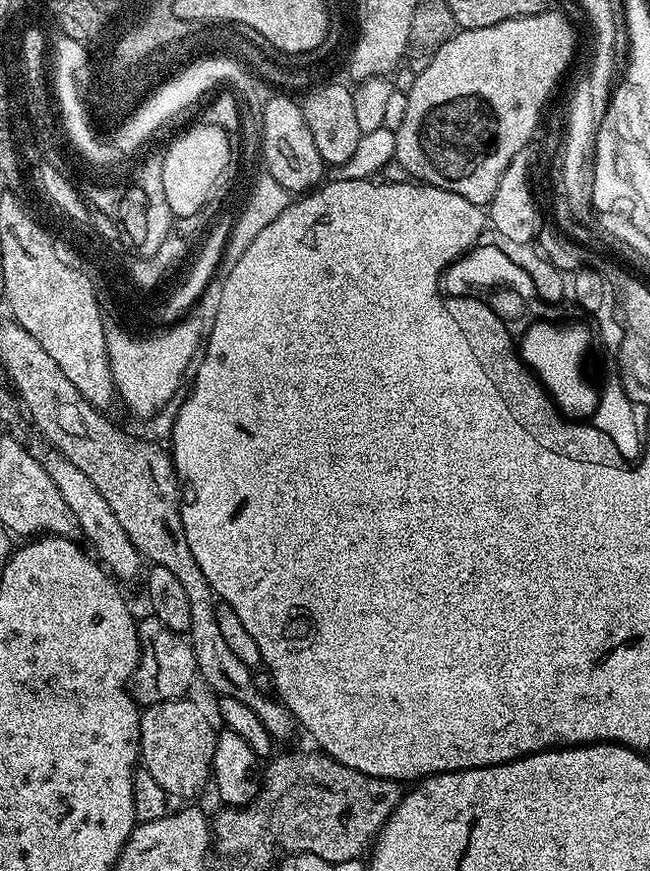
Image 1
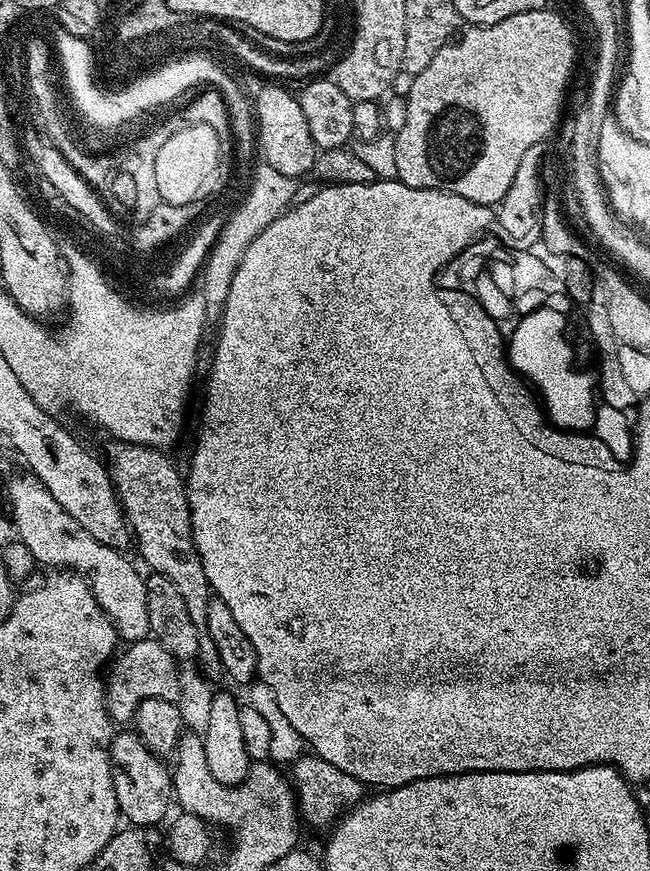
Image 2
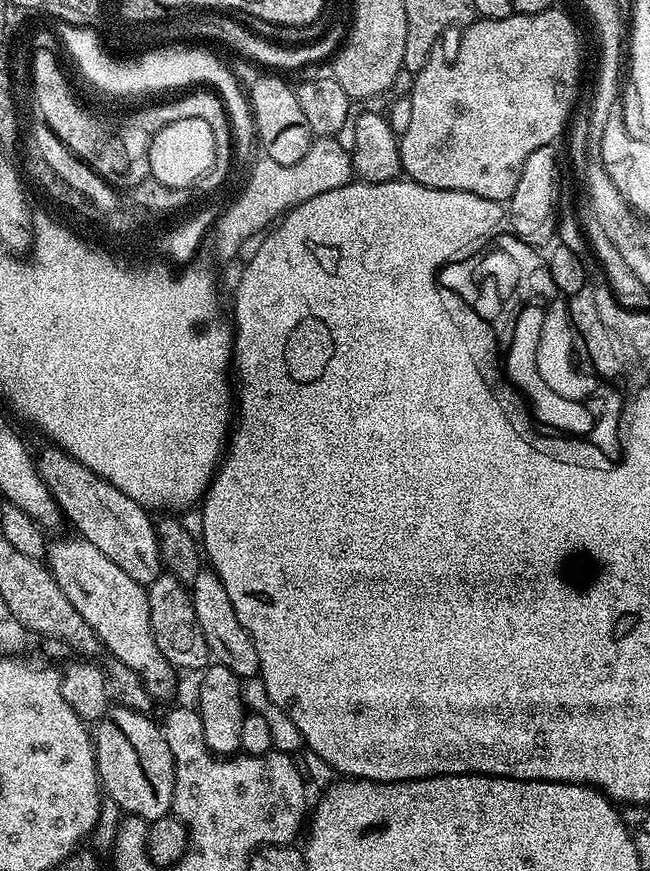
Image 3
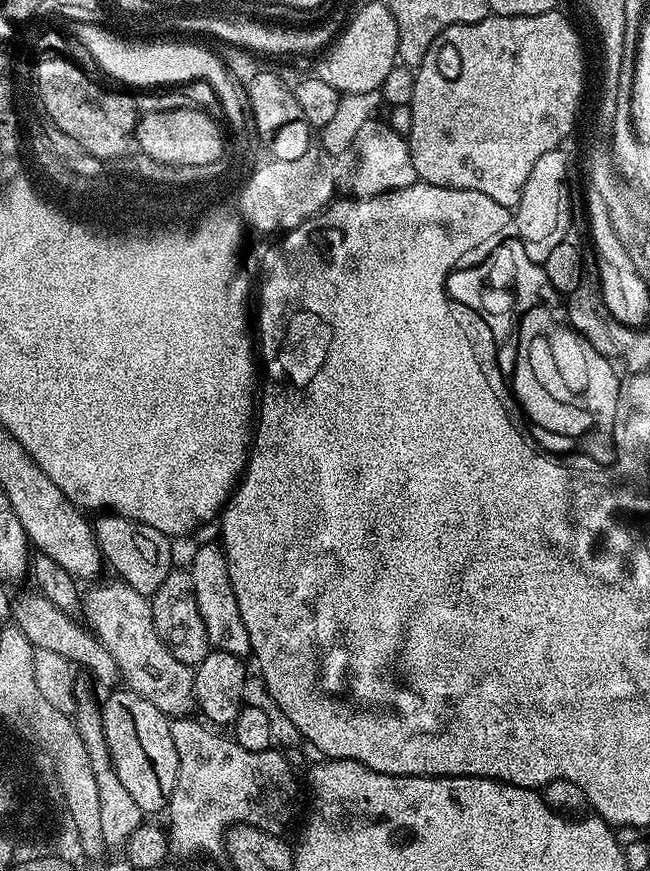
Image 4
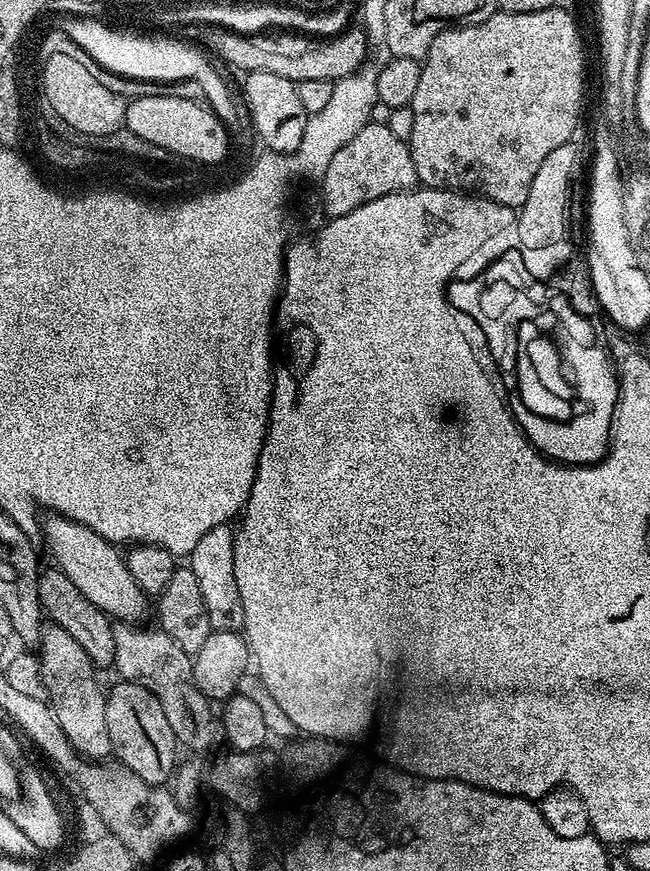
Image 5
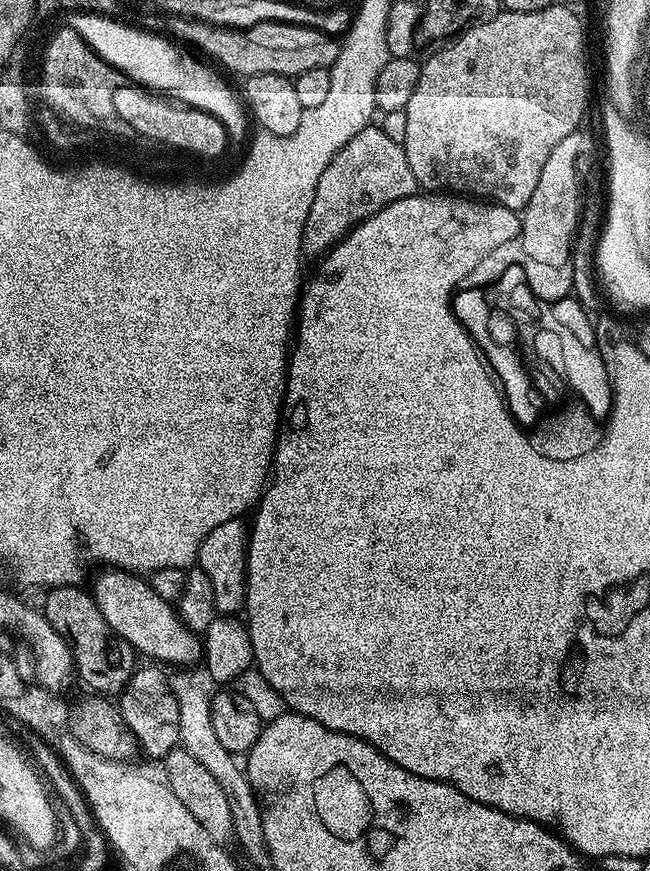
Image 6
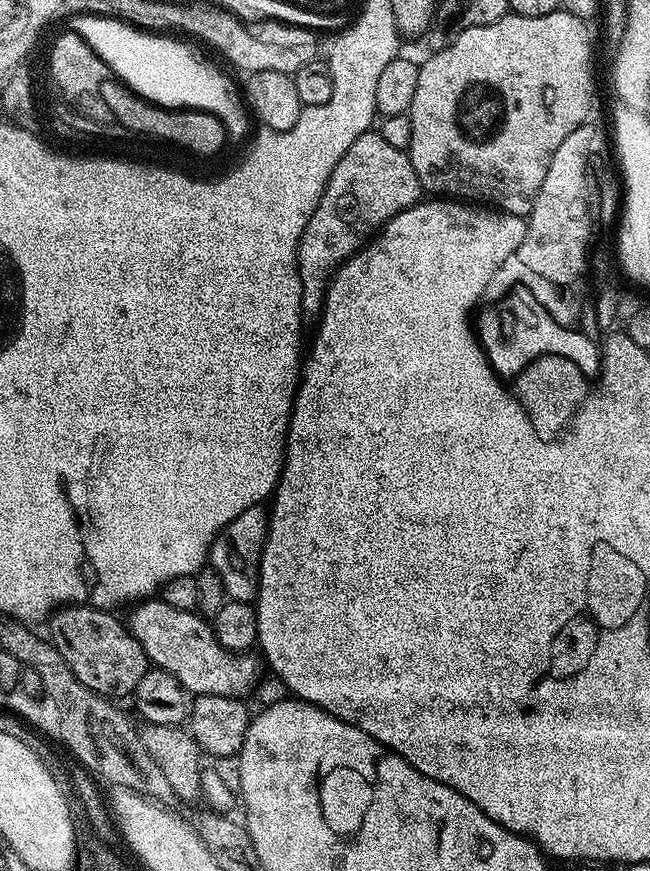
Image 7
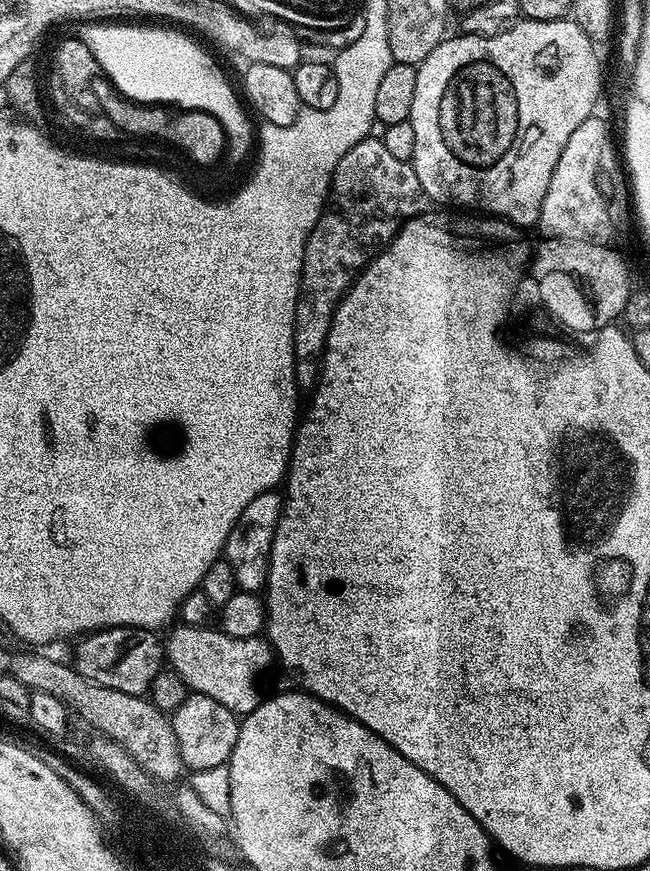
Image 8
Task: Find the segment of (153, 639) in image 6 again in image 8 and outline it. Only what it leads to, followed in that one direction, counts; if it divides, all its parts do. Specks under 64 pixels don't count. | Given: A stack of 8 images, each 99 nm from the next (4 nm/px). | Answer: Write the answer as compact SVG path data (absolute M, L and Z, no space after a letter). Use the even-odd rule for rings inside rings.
M183 622L177 623L172 630L166 636L166 660L171 671L178 673L193 693L222 702L222 706L236 713L237 717L249 716L262 699L256 683L267 681L273 671L274 653L267 639L263 635L230 638L230 634L221 632L219 627L199 628Z

